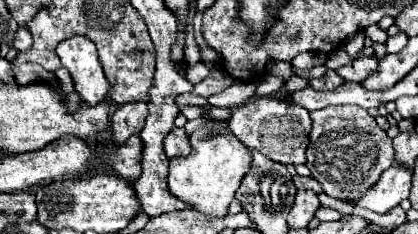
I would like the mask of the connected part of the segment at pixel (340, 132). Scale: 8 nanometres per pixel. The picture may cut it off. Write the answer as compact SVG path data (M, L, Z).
M327 106L321 110L311 112L313 118L313 130L311 130L311 144L307 146L307 168L311 170L311 176L321 182L327 196L343 200L343 198L357 198L357 194L363 194L383 170L387 170L393 164L393 148L391 138L377 126L375 118L369 116L369 112L361 106Z

